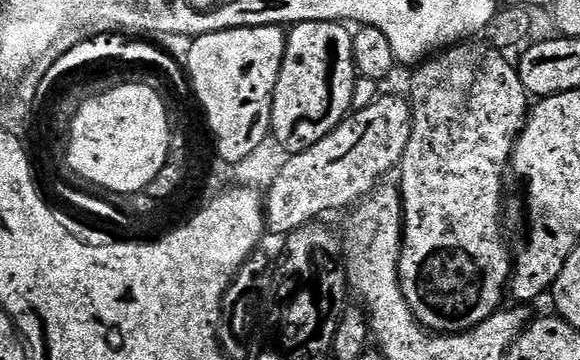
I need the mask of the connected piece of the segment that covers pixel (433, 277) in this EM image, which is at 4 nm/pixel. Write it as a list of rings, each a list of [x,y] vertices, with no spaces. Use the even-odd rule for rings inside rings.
[[[461,42],[423,61],[423,63],[421,63],[419,67],[417,67],[415,71],[413,71],[417,72],[412,76],[412,96],[410,95],[410,103],[412,106],[412,133],[410,134],[410,142],[406,142],[404,157],[400,159],[400,163],[398,165],[398,173],[400,172],[400,181],[398,181],[398,187],[404,201],[404,248],[400,251],[400,285],[402,286],[402,290],[404,291],[406,302],[410,306],[410,310],[416,316],[416,321],[420,324],[423,324],[424,327],[433,334],[468,332],[472,328],[478,327],[479,324],[486,318],[490,318],[492,315],[494,315],[494,313],[501,311],[502,305],[505,303],[505,301],[503,302],[504,292],[506,296],[506,289],[509,287],[512,278],[512,270],[514,267],[513,253],[511,251],[508,253],[508,244],[506,241],[504,241],[503,234],[500,233],[500,211],[502,211],[504,208],[504,171],[506,173],[509,171],[512,152],[516,146],[516,139],[519,138],[521,132],[524,131],[524,126],[528,122],[528,117],[530,115],[530,97],[528,91],[525,90],[522,86],[517,65],[513,63],[513,61],[511,64],[511,62],[508,61],[506,57],[504,57],[507,55],[505,55],[505,53],[501,51],[501,49],[491,47],[484,42],[481,42],[481,44],[476,43],[480,42]]]

